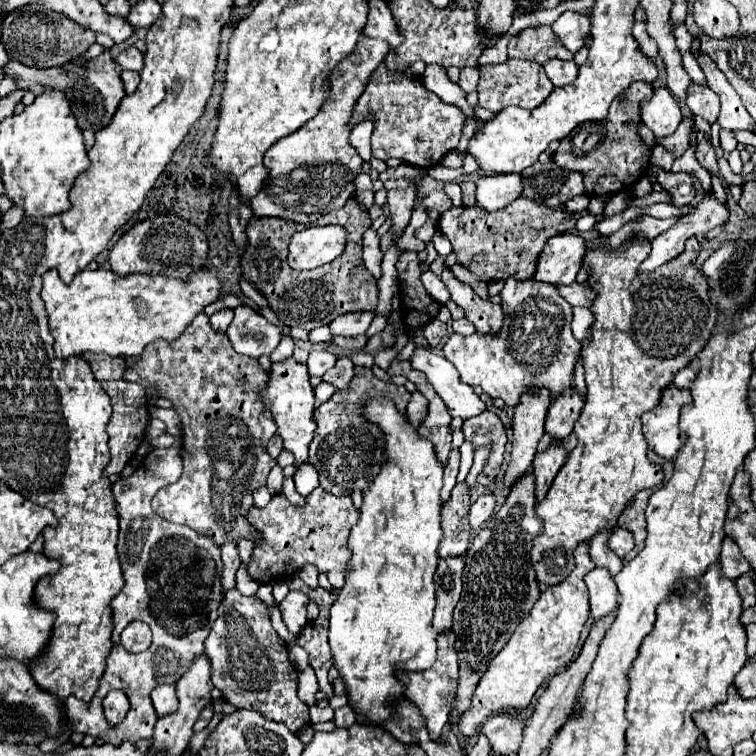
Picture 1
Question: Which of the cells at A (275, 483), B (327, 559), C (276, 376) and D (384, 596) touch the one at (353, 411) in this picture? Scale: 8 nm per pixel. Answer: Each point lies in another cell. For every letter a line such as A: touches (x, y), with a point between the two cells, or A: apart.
A: apart
B: touches (331, 493)
C: touches (313, 433)
D: touches (381, 430)

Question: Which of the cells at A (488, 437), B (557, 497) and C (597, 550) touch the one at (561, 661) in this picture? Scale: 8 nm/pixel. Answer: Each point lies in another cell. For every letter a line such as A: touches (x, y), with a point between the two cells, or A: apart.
A: apart
B: touches (573, 567)
C: touches (589, 555)

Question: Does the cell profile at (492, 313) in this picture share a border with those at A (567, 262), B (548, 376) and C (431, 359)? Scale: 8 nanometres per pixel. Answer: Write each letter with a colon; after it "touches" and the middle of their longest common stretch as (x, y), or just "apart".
A: apart
B: touches (500, 328)
C: apart

